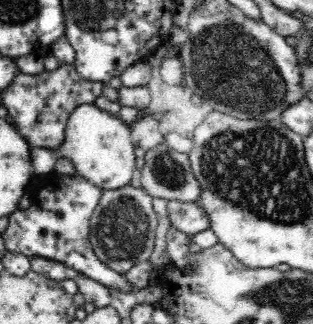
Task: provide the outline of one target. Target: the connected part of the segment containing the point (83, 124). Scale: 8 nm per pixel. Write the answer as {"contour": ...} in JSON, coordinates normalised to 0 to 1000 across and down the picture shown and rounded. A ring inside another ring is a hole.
{"contour":[[[297,318],[256,321],[224,349],[204,435],[182,463],[96,460],[102,534],[118,543],[157,537],[173,519],[176,497],[192,485],[217,485],[249,537],[329,586],[409,571],[435,522],[419,392],[383,361],[313,333]]]}

